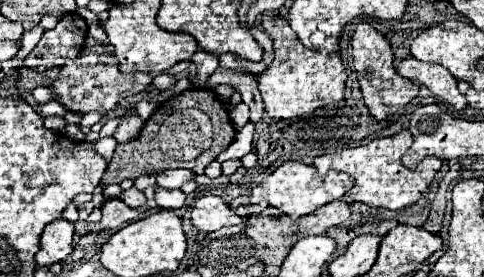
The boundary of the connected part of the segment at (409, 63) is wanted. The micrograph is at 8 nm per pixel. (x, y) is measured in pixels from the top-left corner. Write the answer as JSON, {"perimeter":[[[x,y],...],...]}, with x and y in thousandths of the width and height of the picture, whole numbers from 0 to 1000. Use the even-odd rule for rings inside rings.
{"perimeter":[[[845,202],[845,209],[829,217],[829,231],[820,238],[820,260],[833,282],[853,289],[857,303],[882,310],[899,347],[928,368],[940,397],[957,397],[965,383],[965,361],[944,325],[944,289],[915,238],[903,238],[890,224],[878,231],[878,224],[866,224],[862,209]]]}

